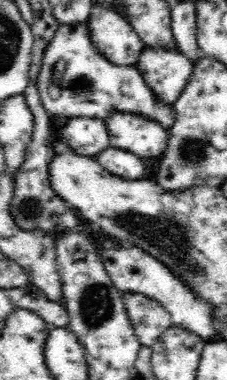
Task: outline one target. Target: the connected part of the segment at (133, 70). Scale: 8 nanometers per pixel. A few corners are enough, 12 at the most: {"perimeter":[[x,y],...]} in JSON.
{"perimeter":[[86,22],[58,26],[36,88],[54,118],[145,115],[167,130],[137,66],[98,54]]}

